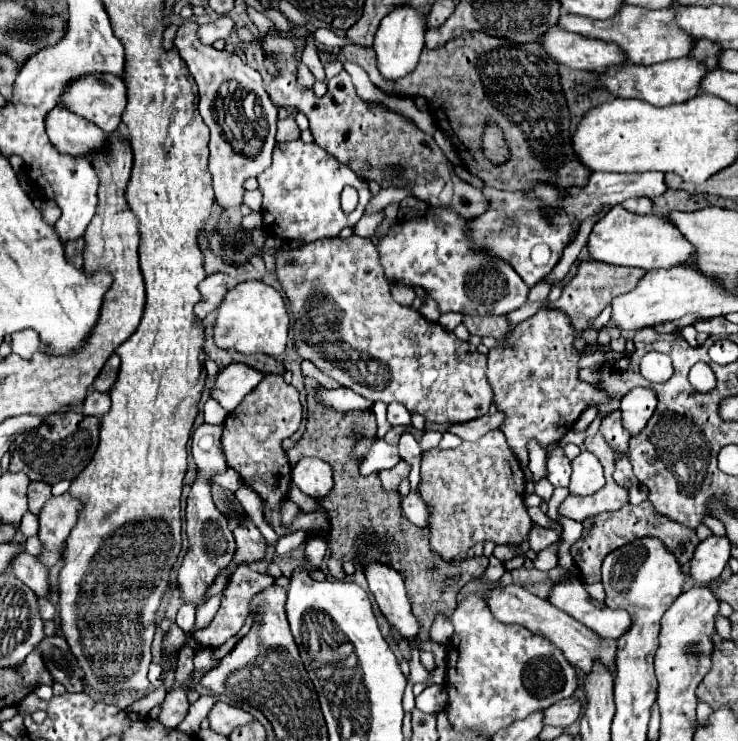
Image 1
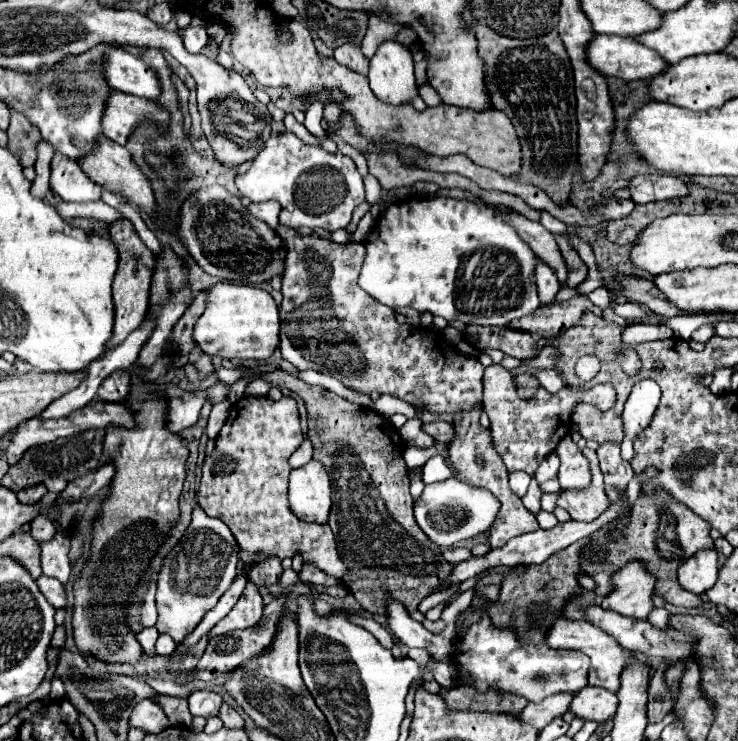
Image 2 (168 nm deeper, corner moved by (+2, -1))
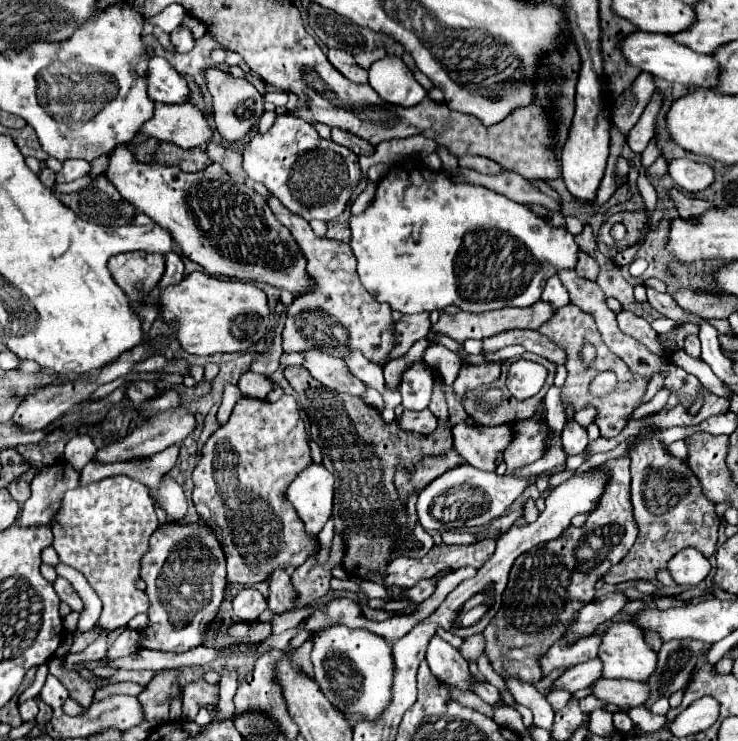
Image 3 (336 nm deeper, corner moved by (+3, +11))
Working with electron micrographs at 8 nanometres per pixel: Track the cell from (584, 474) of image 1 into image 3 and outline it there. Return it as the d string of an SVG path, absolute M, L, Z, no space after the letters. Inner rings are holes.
M567 422L563 432L561 432L561 440L563 440L563 448L567 452L567 456L577 456L585 450L585 446L589 444L587 440L587 432L583 426L579 426L577 422Z

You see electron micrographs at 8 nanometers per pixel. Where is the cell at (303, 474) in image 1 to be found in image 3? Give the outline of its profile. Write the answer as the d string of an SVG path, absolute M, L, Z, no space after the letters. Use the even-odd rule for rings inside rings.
M311 462L305 472L299 472L299 476L291 482L285 496L305 522L307 534L317 536L331 518L333 476L323 464Z

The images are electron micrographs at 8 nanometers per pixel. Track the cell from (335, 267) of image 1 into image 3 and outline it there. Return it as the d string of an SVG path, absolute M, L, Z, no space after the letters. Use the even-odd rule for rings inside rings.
M275 196L267 200L275 218L287 226L299 244L305 260L307 272L311 276L313 288L293 298L287 306L287 316L281 332L283 350L285 352L307 352L311 348L319 352L327 352L335 358L345 358L349 352L361 352L367 360L385 366L389 362L391 350L397 346L395 326L391 320L391 306L379 304L371 298L371 294L361 286L359 276L355 272L355 256L351 246L339 240L327 240L315 236L309 222L301 216L295 216L287 210Z

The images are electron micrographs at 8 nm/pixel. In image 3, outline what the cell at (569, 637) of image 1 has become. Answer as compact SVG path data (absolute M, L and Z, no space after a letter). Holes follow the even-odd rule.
M613 622L601 634L599 660L603 662L603 678L625 678L625 680L645 682L655 672L657 654L645 644L643 632L639 628L635 628L635 624L631 624L631 622L629 624L627 622Z

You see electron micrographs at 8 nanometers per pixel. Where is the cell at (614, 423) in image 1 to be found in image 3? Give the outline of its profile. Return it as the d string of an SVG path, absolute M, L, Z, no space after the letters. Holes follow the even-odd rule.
M627 456L603 462L599 472L605 472L609 478L587 524L583 528L569 526L559 538L523 552L509 572L503 604L483 630L485 656L501 676L515 676L527 684L537 684L543 678L537 658L559 640L569 624L573 624L579 608L593 600L595 582L629 552L637 538L629 494L631 476Z

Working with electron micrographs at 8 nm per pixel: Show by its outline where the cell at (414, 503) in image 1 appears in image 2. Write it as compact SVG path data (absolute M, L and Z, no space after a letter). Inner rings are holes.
M448 478L444 482L428 484L424 488L420 500L414 506L414 516L422 532L432 542L436 542L442 548L448 548L460 540L468 540L468 538L486 534L490 526L494 524L498 510L500 510L500 502L496 500L496 496L492 496L490 490L468 486L456 478ZM440 526L442 526L442 534L440 534Z

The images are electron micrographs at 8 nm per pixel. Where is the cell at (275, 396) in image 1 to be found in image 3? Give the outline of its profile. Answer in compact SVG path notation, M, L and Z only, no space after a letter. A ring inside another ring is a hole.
M283 394L277 402L241 396L229 422L205 442L201 460L193 470L193 504L223 544L229 586L263 582L275 568L297 568L311 558L311 552L319 550L319 540L307 536L303 520L285 498L285 488L309 464L305 424L289 394ZM245 494L251 500L243 500Z

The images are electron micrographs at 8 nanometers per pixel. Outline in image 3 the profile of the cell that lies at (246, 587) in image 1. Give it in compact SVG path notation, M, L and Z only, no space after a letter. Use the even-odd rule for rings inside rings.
M243 588L233 600L233 612L245 622L255 622L267 610L267 600L255 588Z

